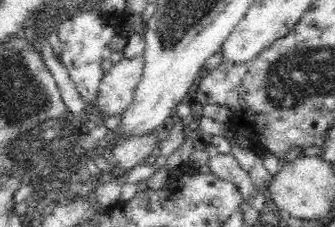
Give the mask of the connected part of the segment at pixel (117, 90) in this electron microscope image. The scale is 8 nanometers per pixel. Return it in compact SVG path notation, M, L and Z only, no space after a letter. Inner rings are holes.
M144 56L123 58L104 74L97 90L96 103L91 113L100 112L104 118L120 115L134 100L136 88L142 78Z

